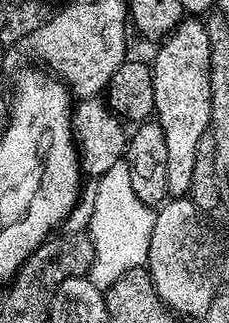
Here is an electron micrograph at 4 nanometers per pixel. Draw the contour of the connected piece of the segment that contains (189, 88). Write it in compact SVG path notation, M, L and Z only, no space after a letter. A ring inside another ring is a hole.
M194 16L183 17L182 23L169 36L161 39L159 46L162 47L159 48L158 55L152 59L153 113L164 128L164 140L168 144L168 195L170 198L184 198L190 192L200 136L210 129L210 45L205 21Z

